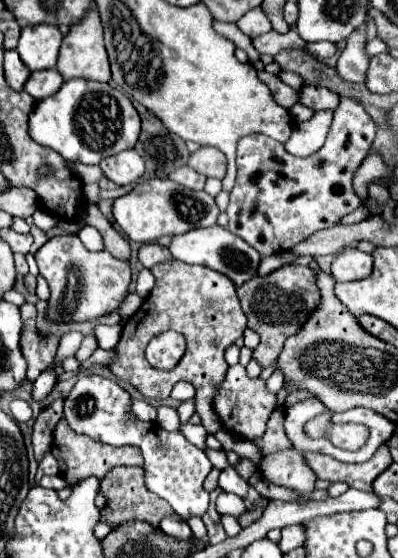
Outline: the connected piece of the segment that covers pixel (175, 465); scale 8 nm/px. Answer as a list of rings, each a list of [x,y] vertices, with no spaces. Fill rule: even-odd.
[[[96,374],[82,376],[64,402],[64,418],[74,432],[86,434],[98,442],[138,446],[144,454],[146,488],[164,498],[184,520],[190,516],[202,516],[208,508],[208,492],[202,484],[212,470],[208,456],[190,444],[182,432],[166,432],[155,422],[138,420],[130,410],[131,400],[130,394],[114,380]]]

